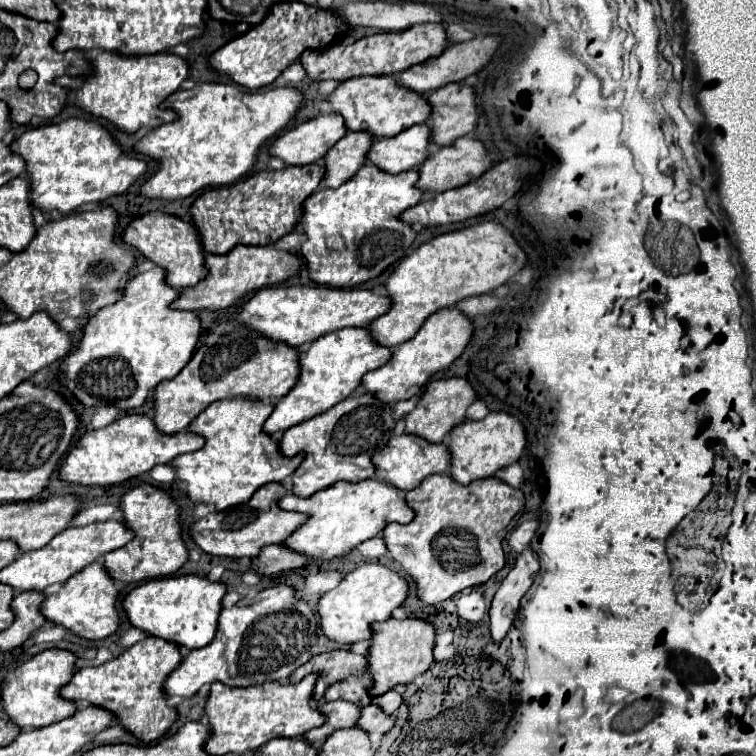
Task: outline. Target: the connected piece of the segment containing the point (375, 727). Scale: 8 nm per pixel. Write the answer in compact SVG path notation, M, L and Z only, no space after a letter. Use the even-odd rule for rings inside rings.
M364 706L362 716L358 720L358 728L370 732L370 734L386 734L396 724L396 716L384 714L380 706Z

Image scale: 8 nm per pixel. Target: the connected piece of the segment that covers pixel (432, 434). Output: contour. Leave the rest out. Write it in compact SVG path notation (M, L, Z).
M444 378L428 382L418 406L404 416L406 432L422 436L430 442L442 442L452 432L452 426L458 426L466 420L466 410L478 400L474 386L466 378Z

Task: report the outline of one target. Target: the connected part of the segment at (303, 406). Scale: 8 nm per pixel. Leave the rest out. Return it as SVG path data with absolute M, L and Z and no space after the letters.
M342 328L332 334L324 334L310 344L310 348L300 352L300 378L296 386L276 402L272 416L266 420L264 430L268 434L276 434L280 430L288 430L312 416L318 416L338 402L346 400L358 386L360 378L368 374L368 370L376 370L376 366L384 366L392 358L392 348L376 346L372 338L368 338L368 328Z

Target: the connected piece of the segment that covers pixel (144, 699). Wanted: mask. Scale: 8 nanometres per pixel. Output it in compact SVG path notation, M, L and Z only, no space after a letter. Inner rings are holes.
M148 636L102 666L78 670L60 694L66 700L88 700L90 704L114 712L118 722L132 734L144 742L152 742L162 738L178 720L176 708L168 706L166 702L168 696L164 692L164 682L182 664L182 658L180 646L172 646L172 642Z

